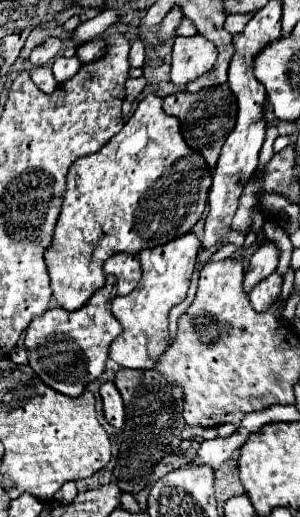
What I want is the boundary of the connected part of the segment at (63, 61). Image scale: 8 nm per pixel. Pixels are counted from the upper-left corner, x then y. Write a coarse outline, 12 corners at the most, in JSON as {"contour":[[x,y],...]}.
{"contour":[[60,56],[52,66],[58,84],[78,72],[80,60]]}

